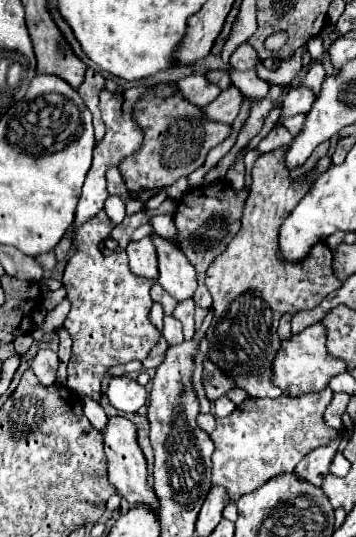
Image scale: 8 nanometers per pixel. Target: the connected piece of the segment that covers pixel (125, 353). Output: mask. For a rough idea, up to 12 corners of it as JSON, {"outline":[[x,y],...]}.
{"outline":[[105,211],[75,227],[63,273],[67,387],[95,401],[111,365],[161,337],[153,279],[103,257]]}

